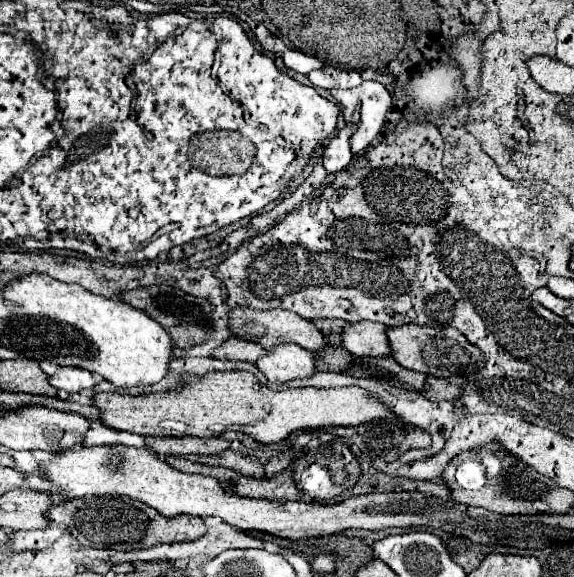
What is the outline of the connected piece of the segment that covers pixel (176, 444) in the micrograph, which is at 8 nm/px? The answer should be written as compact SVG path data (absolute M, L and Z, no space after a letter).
M149 436L145 438L145 446L153 448L157 454L165 456L187 456L187 454L219 454L231 446L229 440L219 440L219 438L193 438L193 436L183 436L183 438L159 438L159 436Z

